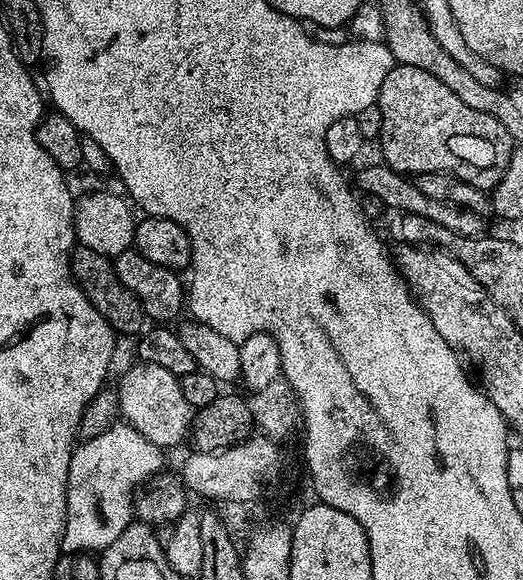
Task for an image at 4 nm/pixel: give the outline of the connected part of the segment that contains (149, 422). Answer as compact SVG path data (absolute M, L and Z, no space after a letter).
M140 361L134 362L134 367L121 379L121 384L115 387L117 396L121 398L120 418L134 427L147 441L156 447L170 449L186 442L193 426L195 409L187 405L183 397L181 380L178 376L167 373L160 365L151 365Z

